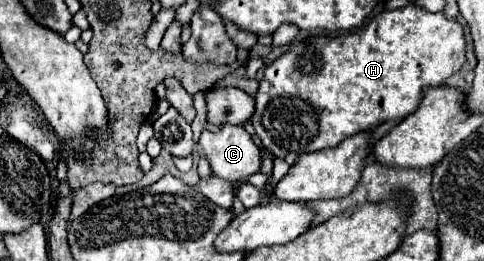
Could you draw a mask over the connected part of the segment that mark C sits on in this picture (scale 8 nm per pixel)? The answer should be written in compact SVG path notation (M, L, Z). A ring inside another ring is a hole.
M224 125L220 133L204 131L198 145L210 163L212 175L220 179L234 181L260 169L260 151L244 127Z

